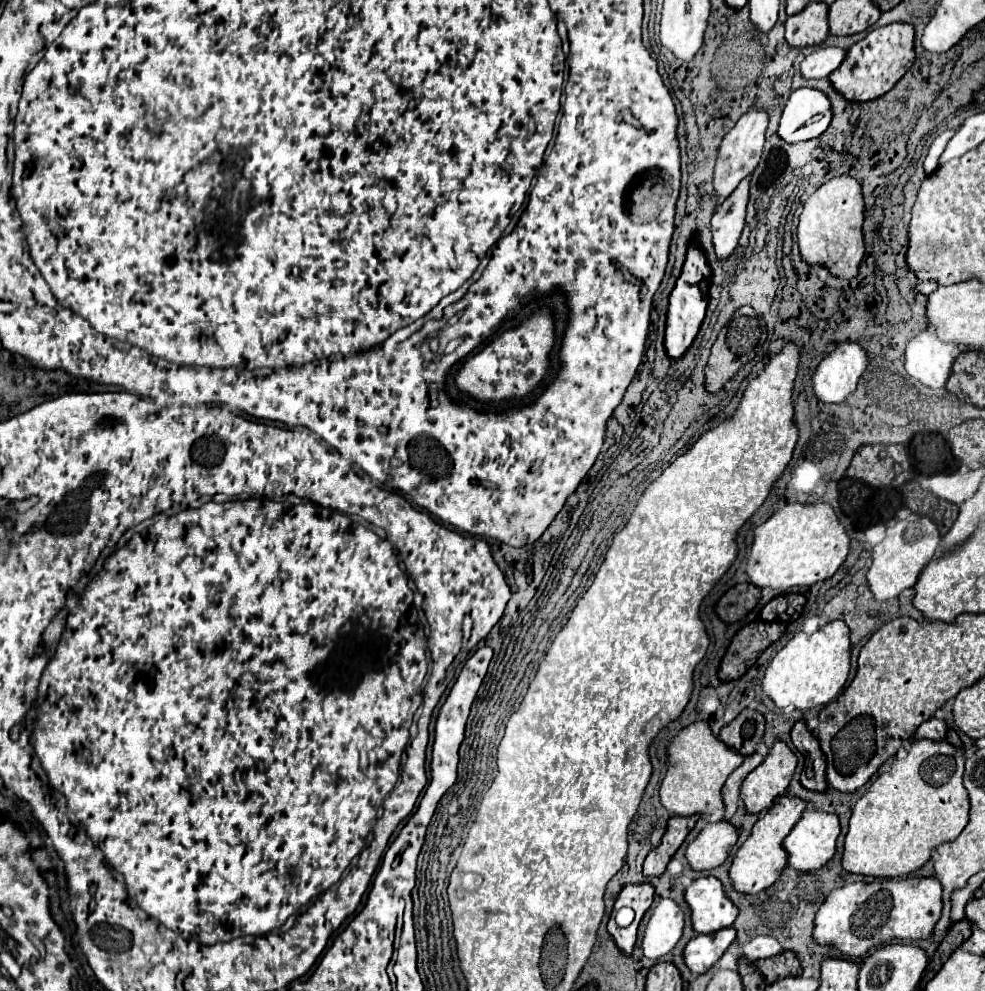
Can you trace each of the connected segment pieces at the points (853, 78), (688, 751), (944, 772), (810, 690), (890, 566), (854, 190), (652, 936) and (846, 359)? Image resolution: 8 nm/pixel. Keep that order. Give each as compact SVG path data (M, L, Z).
M888 24L872 30L864 40L854 44L846 52L846 62L834 74L828 76L834 90L838 90L850 102L876 100L886 94L912 66L914 62L914 28L910 24Z
M706 722L682 728L666 746L666 776L660 784L660 802L674 816L712 814L722 804L722 784L742 764L742 756L714 738Z
M916 740L904 758L894 760L886 774L880 774L870 790L856 802L848 834L844 840L842 868L852 874L874 878L902 878L922 868L936 846L958 838L968 824L968 792L962 784L964 774L964 750L950 746L948 742Z
M834 620L822 628L818 628L814 634L798 632L794 634L786 646L770 660L766 674L762 678L762 692L776 704L776 708L784 710L786 706L794 706L798 710L810 710L816 706L826 706L832 702L840 690L844 688L850 672L850 630L842 620Z
M910 514L904 520L898 520L894 526L886 528L886 538L872 548L872 566L866 574L868 588L876 600L896 598L902 590L912 588L918 580L920 570L932 560L936 548L940 546L940 532L928 516Z
M836 176L822 184L804 204L798 218L796 240L800 256L810 266L824 266L836 278L854 278L864 258L864 198L860 184L850 176Z
M664 898L652 912L644 938L642 952L646 958L662 958L666 956L682 936L684 928L684 912L670 898Z
M856 342L838 344L814 370L810 386L824 404L840 404L854 390L868 366L868 354Z

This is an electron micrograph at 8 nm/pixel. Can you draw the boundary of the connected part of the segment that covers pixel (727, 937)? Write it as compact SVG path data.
M722 928L712 934L696 934L684 948L684 964L694 974L704 974L726 952L734 938L734 928Z

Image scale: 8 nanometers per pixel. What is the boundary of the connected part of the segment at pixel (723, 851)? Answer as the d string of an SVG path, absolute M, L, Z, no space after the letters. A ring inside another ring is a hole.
M730 822L706 824L702 832L686 846L686 860L692 870L712 870L720 866L732 846L738 840L738 832Z

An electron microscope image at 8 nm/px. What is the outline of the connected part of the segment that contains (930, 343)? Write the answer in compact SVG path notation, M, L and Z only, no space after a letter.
M926 328L910 340L906 348L904 368L908 376L914 378L914 382L920 382L933 390L945 388L958 354L960 346L940 342L938 336L930 328Z

